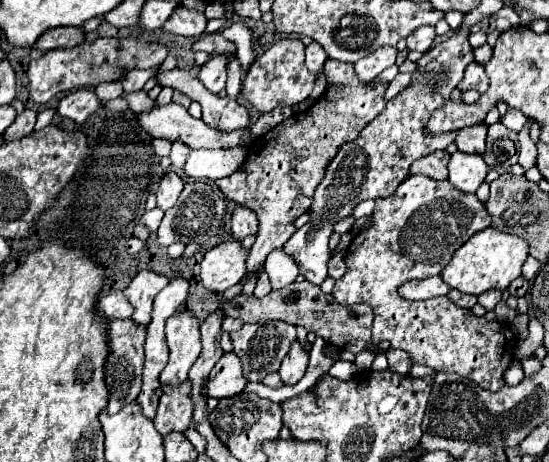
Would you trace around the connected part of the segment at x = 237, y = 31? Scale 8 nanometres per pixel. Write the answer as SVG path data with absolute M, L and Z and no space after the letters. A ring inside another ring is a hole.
M241 22L231 24L221 34L235 44L236 57L241 62L243 70L247 70L247 66L251 66L251 62L255 58L253 46L255 46L257 36L247 28L246 24Z

